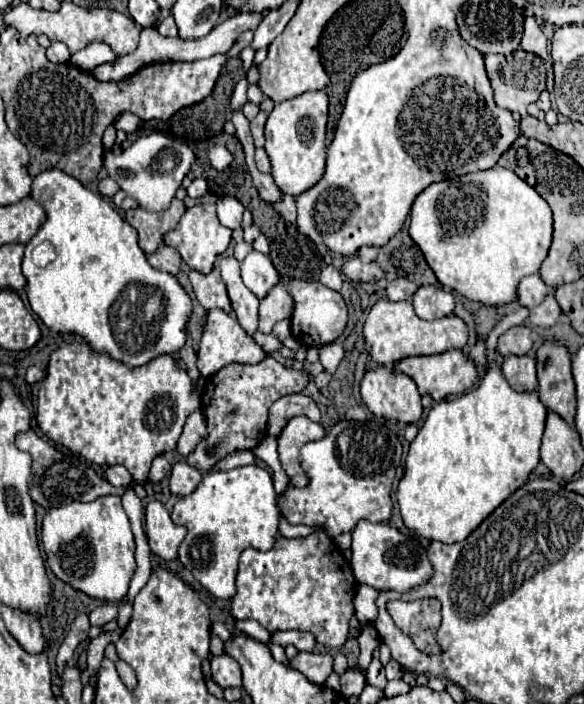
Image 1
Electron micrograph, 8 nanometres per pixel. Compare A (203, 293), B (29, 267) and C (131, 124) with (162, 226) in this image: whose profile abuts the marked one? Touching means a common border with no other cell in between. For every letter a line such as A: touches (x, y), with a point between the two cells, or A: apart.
A: apart
B: touches (136, 233)
C: apart

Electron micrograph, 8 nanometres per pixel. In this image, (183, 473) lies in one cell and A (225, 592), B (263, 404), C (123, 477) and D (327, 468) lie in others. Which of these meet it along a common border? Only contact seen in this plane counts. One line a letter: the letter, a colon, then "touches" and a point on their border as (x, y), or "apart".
A: touches (195, 489)
B: touches (193, 467)
C: apart
D: apart

